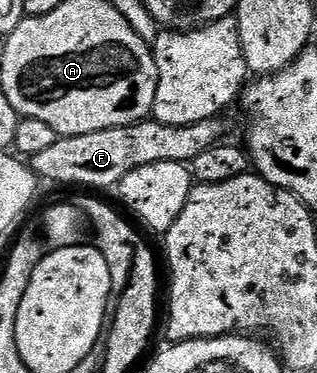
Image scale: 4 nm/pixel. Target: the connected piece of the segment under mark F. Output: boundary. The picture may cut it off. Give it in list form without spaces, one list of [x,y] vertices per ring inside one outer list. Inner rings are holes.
[[[211,117],[193,125],[167,125],[145,119],[126,127],[110,127],[90,135],[60,137],[30,159],[30,168],[37,178],[57,181],[60,185],[89,185],[92,189],[119,186],[130,171],[150,167],[150,163],[188,165],[206,147],[217,144],[224,133],[223,120]]]

